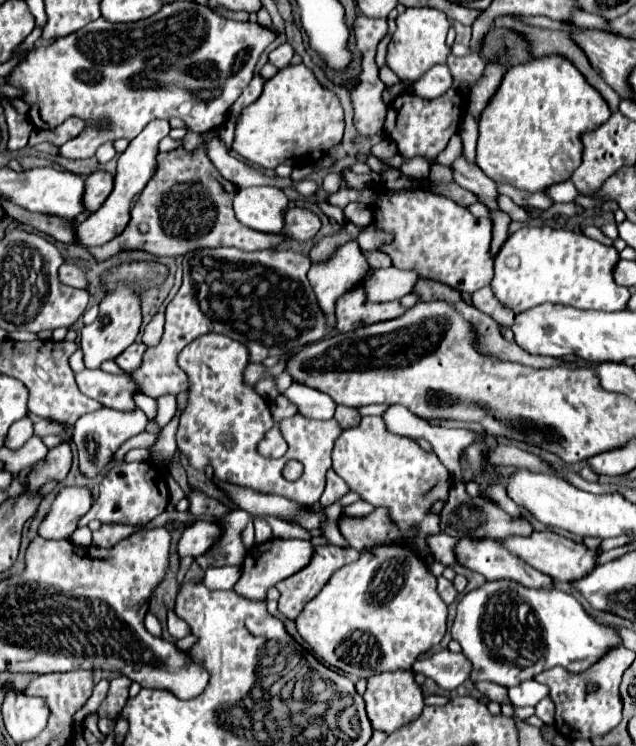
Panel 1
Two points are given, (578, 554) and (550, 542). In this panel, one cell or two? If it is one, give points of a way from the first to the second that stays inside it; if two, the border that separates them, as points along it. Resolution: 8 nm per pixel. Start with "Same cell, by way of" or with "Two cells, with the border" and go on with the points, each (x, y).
Same cell, by way of (561, 557)

